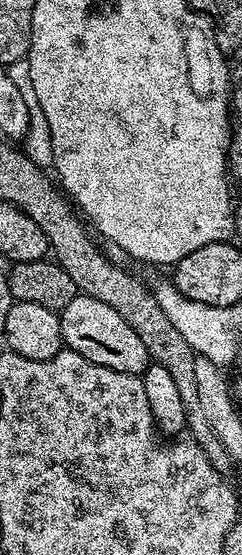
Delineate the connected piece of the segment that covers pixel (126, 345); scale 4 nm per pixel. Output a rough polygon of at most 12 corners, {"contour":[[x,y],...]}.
{"contour":[[80,295],[59,313],[63,344],[101,367],[142,374],[141,335]]}

